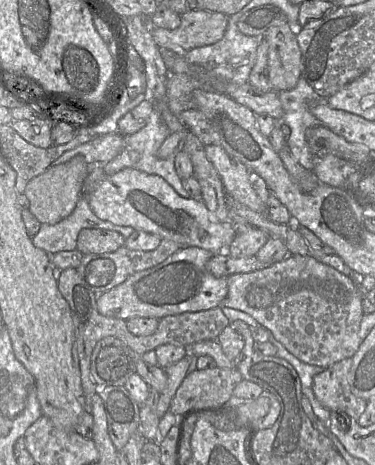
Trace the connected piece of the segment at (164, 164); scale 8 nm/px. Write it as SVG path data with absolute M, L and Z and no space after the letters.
M153 107L148 123L139 131L123 137L124 149L113 160L103 165L105 174L112 175L124 168L134 168L148 174L160 176L169 183L182 198L192 199L190 194L182 186L182 180L177 175L174 167L174 158L161 159L158 157L158 150L169 134L169 129Z

